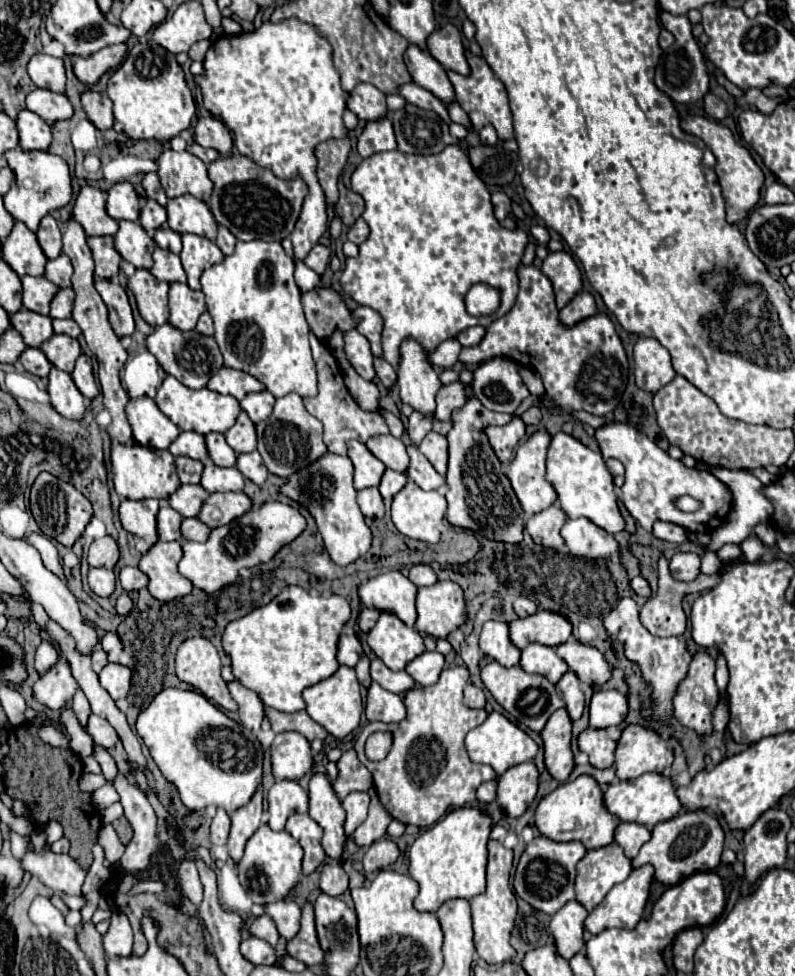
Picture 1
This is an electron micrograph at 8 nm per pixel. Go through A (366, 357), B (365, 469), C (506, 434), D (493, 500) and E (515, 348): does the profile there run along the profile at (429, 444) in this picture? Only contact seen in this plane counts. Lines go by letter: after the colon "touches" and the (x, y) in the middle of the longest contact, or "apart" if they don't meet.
A: apart
B: apart
C: apart
D: touches (447, 456)
E: apart

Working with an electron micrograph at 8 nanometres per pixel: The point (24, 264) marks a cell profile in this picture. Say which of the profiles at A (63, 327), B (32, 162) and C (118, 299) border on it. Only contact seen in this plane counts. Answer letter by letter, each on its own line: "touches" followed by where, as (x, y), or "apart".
A: apart
B: touches (26, 226)
C: apart

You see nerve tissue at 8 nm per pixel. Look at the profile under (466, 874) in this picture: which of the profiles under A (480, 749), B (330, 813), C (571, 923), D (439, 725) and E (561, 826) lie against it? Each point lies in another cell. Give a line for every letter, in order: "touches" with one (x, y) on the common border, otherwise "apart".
A: apart
B: apart
C: apart
D: touches (446, 814)
E: apart

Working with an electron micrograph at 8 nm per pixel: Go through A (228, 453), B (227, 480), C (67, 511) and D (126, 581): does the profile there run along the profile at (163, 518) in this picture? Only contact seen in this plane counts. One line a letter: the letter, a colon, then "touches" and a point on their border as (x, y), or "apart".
A: apart
B: apart
C: apart
D: apart

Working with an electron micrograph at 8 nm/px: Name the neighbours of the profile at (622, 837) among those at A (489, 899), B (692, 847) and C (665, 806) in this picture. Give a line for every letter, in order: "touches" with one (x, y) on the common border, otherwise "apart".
A: apart
B: touches (643, 845)
C: touches (636, 823)

